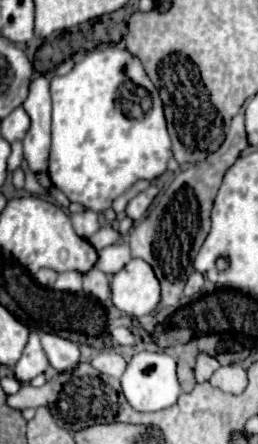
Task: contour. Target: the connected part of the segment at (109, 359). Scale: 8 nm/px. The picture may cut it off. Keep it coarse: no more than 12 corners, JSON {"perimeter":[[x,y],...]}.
{"perimeter":[[100,352],[90,364],[120,378],[126,362],[118,352]]}

